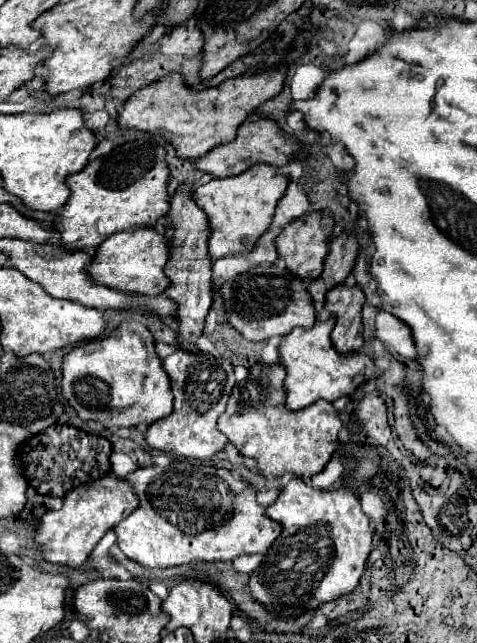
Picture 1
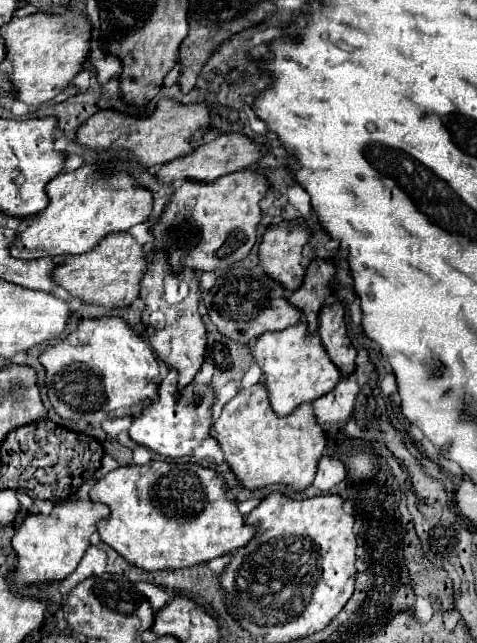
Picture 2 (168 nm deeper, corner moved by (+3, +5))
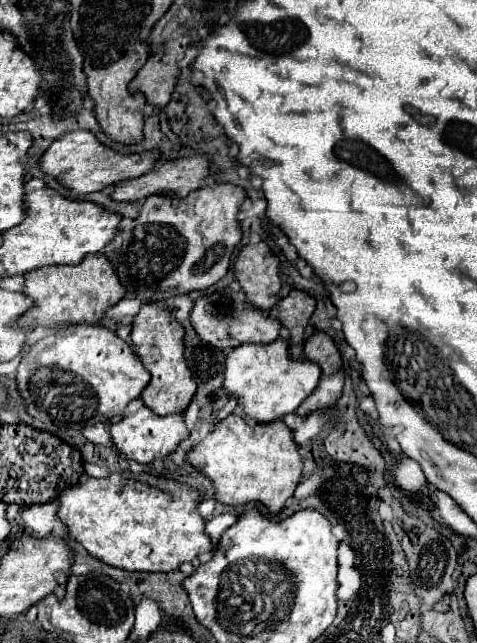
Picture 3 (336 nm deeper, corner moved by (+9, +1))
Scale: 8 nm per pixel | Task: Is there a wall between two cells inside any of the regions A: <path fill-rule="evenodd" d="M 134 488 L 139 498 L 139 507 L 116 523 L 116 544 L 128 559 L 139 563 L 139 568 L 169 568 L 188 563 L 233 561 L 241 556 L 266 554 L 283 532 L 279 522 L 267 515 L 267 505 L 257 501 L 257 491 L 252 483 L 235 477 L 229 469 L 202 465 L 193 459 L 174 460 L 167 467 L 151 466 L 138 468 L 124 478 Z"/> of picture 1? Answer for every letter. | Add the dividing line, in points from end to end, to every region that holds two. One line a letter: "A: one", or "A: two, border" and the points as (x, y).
A: one

